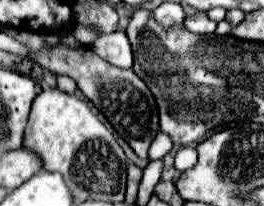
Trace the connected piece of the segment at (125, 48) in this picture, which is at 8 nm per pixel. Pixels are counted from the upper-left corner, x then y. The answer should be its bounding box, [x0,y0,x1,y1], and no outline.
[88,32,133,68]

